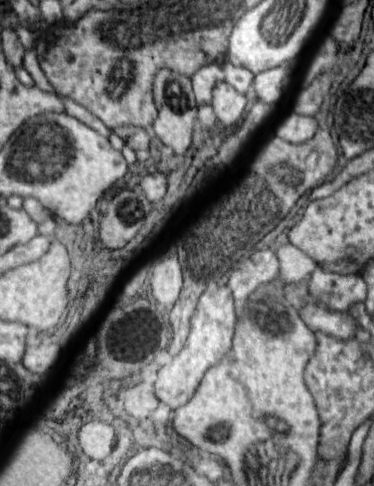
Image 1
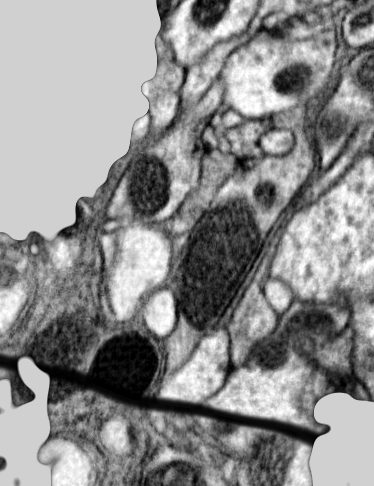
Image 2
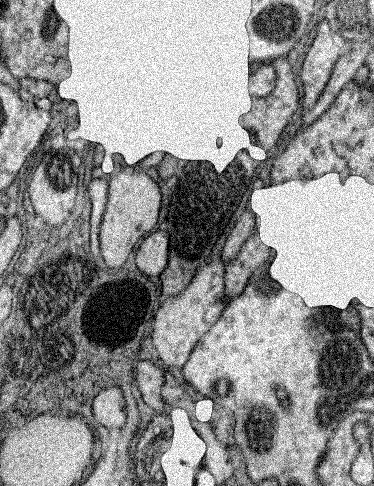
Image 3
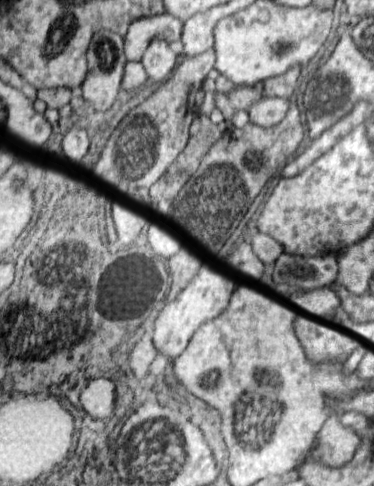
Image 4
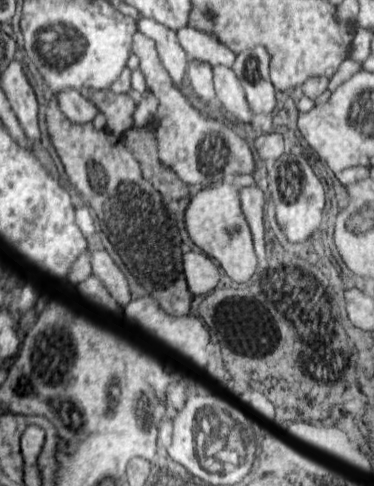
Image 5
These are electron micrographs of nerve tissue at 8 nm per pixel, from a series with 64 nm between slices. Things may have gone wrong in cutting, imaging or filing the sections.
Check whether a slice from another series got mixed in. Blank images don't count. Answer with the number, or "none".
none

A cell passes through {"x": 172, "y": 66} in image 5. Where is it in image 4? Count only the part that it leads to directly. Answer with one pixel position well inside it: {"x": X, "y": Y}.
{"x": 198, "y": 35}

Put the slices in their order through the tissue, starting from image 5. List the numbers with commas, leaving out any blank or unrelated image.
5, 3, 2, 4, 1

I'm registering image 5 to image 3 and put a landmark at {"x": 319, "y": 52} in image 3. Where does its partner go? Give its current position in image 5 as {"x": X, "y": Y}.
{"x": 21, "y": 85}

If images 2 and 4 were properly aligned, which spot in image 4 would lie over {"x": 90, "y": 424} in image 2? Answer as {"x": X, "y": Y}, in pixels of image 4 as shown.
{"x": 76, "y": 383}

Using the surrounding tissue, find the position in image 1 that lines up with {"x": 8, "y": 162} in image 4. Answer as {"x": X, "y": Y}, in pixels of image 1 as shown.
{"x": 47, "y": 244}

